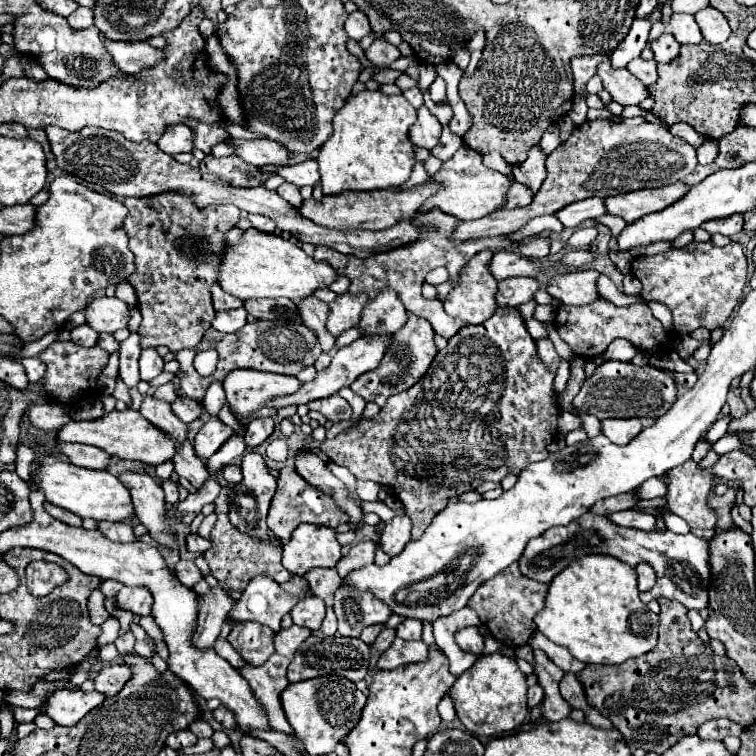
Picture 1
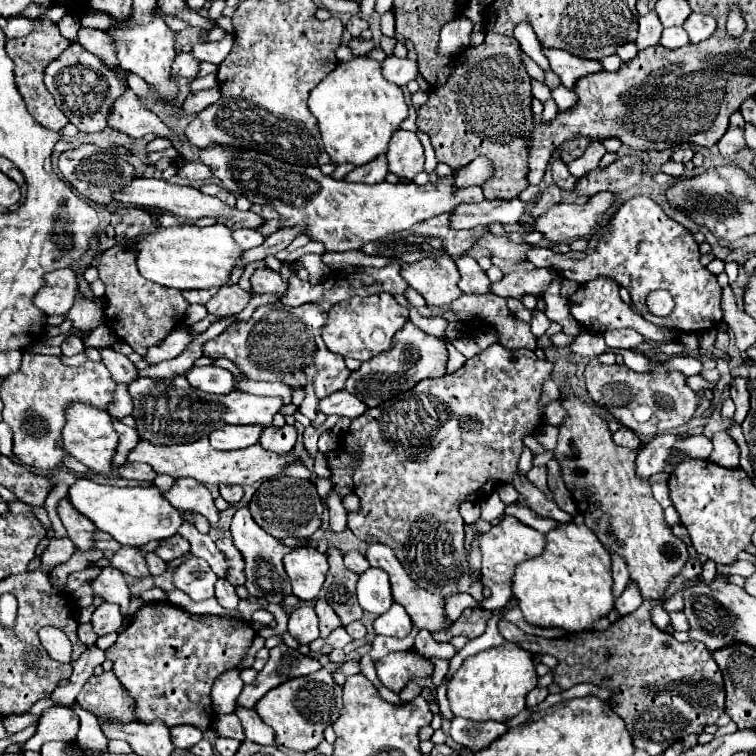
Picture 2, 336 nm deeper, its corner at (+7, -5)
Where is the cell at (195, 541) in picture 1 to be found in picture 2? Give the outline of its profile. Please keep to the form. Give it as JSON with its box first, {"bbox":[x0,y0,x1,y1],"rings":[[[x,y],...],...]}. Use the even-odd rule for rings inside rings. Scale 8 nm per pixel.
{"bbox":[156,534,190,562],"rings":[[[180,534],[170,536],[170,540],[162,540],[162,544],[156,548],[156,554],[164,560],[164,562],[172,562],[180,556],[184,556],[186,552],[190,552],[190,544],[186,538],[182,538]]]}

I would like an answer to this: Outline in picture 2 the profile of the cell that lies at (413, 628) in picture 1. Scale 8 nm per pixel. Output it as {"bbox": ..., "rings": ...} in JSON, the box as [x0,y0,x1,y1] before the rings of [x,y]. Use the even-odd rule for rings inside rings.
{"bbox":[374,602,412,638],"rings":[[[394,602],[388,612],[384,612],[382,616],[374,620],[374,630],[376,634],[384,634],[392,638],[406,638],[412,632],[412,622],[406,610]]]}

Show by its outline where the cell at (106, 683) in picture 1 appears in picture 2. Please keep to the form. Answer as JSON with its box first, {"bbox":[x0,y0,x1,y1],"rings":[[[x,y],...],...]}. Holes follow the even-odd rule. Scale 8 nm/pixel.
{"bbox":[76,672,134,722],"rings":[[[102,672],[100,676],[92,676],[76,702],[102,718],[110,718],[114,722],[132,722],[134,720],[134,702],[114,676],[114,672]]]}

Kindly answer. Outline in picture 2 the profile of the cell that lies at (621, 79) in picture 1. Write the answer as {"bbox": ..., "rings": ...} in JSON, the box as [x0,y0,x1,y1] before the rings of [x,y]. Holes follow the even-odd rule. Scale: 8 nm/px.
{"bbox":[544,48,602,90],"rings":[[[550,48],[550,50],[544,50],[544,54],[550,60],[552,70],[560,76],[562,84],[568,90],[574,90],[574,84],[578,82],[578,78],[588,76],[588,74],[596,74],[602,70],[602,64],[598,60],[584,60],[584,58],[572,56],[566,50]]]}

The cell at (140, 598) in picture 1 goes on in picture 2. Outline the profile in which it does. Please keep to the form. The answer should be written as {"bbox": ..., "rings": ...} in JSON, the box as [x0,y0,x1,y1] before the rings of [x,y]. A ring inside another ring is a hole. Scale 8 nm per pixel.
{"bbox":[92,604,122,636],"rings":[[[100,604],[92,614],[92,628],[98,636],[116,632],[122,626],[122,610],[118,604]]]}

